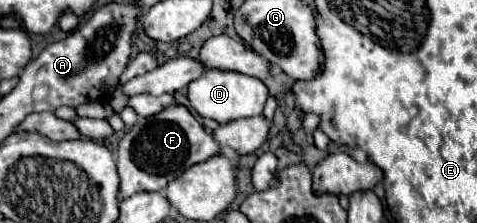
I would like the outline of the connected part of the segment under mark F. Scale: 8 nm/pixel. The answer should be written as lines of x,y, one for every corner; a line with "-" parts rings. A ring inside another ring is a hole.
172,103
152,117
138,117
136,125
122,137
118,147
116,165
120,175
120,199
138,191
160,191
188,167
206,161
216,153
220,153
220,145
204,131
186,105

